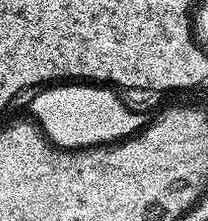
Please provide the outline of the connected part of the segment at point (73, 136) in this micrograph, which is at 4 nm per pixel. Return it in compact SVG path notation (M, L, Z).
M59 83L41 90L31 101L31 116L48 139L68 150L106 146L130 138L149 121L141 111L131 109L112 88L91 83Z

